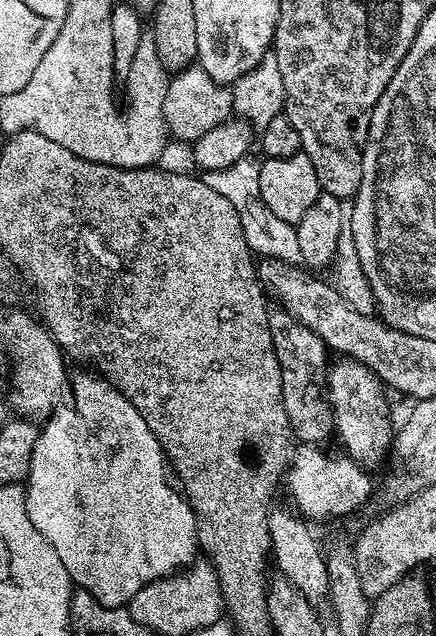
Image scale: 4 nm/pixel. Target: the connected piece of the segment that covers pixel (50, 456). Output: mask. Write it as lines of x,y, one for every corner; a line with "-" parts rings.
92,371
84,372
88,373
80,373
77,377
75,374
70,381
72,409
57,408
52,416
43,422
38,439
34,443
34,455
30,459
24,490
26,511
30,515
30,523
34,523
34,527
38,527
38,531
42,531
42,535
48,540
50,547
54,547
54,551
58,551
58,559
62,559
66,571
79,588
87,589
103,605
124,607
131,601
135,593
142,591
142,587
146,587
146,583
157,581
159,577
168,577
172,573
191,566
197,560
196,516
189,507
183,492
174,484
173,478
170,476
168,459
165,457
154,431
150,431
150,427
146,427
146,419
142,419
138,407
134,407
134,403
130,403
130,399
126,399
126,395
119,393
103,377

